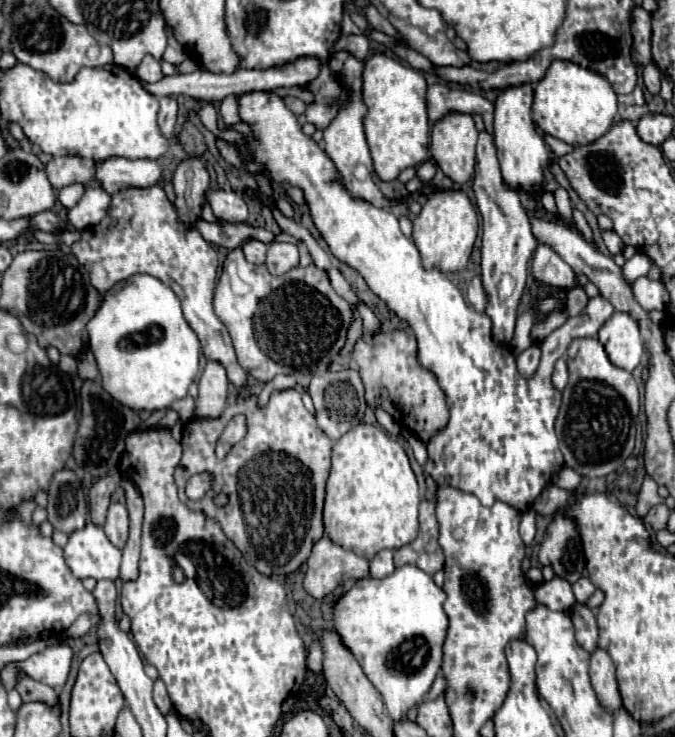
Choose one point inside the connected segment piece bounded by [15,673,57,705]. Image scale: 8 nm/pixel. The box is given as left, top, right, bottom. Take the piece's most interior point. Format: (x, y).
(31, 690)

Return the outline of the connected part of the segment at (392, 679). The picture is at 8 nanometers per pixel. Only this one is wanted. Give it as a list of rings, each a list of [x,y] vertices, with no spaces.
[[[403,565],[393,571],[393,575],[385,579],[363,579],[353,585],[349,593],[345,593],[337,603],[335,603],[335,629],[341,635],[343,643],[359,665],[363,667],[367,679],[373,683],[373,687],[381,693],[383,703],[391,715],[391,719],[401,721],[405,719],[407,711],[415,705],[419,705],[429,693],[433,679],[437,677],[443,661],[443,643],[449,627],[449,619],[443,611],[447,595],[441,587],[435,585],[433,577],[427,575],[425,571],[413,567],[413,565]]]

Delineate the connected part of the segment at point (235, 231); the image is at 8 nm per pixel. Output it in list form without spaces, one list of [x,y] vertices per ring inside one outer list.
[[[197,219],[195,227],[203,235],[203,239],[207,239],[207,243],[227,247],[227,249],[235,249],[241,243],[245,243],[247,239],[259,239],[263,243],[271,243],[275,237],[267,229],[255,229],[245,223],[227,223],[221,219],[215,223],[207,223],[205,219]]]

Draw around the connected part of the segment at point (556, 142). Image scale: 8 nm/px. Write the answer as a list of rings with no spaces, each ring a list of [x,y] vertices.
[[[545,135],[543,137],[545,141],[547,141],[547,145],[557,153],[557,157],[561,157],[561,155],[567,155],[573,147],[571,145],[567,145],[567,143],[563,143],[561,139],[555,139],[555,137],[551,137],[551,135]]]

